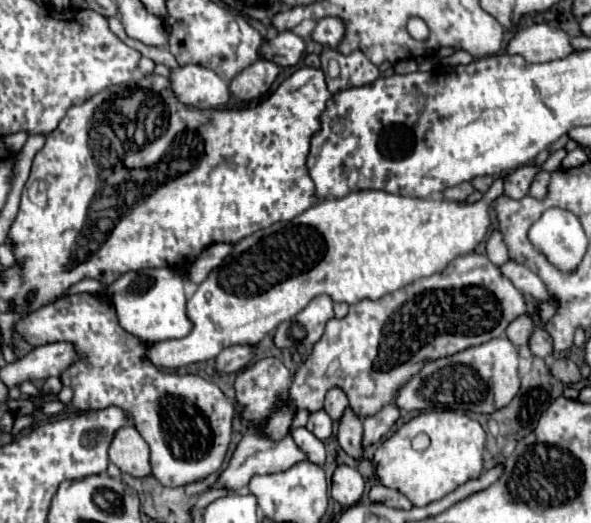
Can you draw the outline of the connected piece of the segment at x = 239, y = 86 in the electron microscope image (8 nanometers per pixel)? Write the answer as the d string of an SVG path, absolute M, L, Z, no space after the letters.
M259 59L251 67L243 69L237 77L233 77L229 85L231 95L241 101L257 99L271 89L273 81L277 79L277 73L279 73L279 67L275 63L267 59Z

